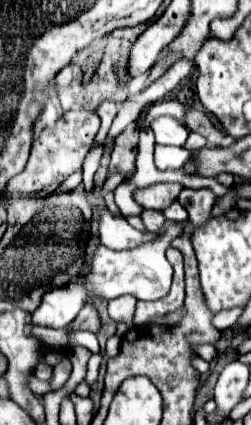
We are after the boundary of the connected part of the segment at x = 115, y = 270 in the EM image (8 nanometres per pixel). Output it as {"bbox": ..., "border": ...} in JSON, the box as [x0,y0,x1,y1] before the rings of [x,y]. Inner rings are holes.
{"bbox":[28,221,188,329],"border":[[[188,221],[178,223],[176,227],[170,227],[166,233],[158,235],[156,241],[144,243],[144,245],[134,247],[134,249],[110,251],[108,247],[98,245],[94,255],[92,255],[92,263],[90,263],[88,275],[72,277],[70,283],[46,291],[42,295],[42,301],[40,301],[38,309],[30,315],[28,323],[30,325],[62,329],[62,327],[66,327],[68,323],[72,323],[78,317],[78,311],[88,301],[90,303],[94,303],[96,299],[110,301],[110,299],[120,297],[120,295],[132,295],[132,297],[136,297],[140,301],[162,299],[170,291],[170,283],[172,283],[172,265],[168,263],[164,253],[166,253],[166,247],[170,245],[170,241],[174,237],[178,237],[182,231],[188,231]]]}

